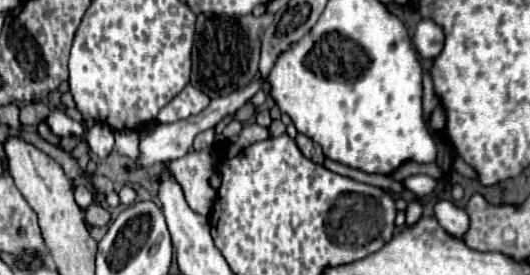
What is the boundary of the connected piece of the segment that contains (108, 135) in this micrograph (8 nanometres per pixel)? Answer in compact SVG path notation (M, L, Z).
M96 128L90 132L90 140L88 140L92 152L98 156L98 158L106 158L112 148L114 148L114 132L112 130L104 130L104 128Z

